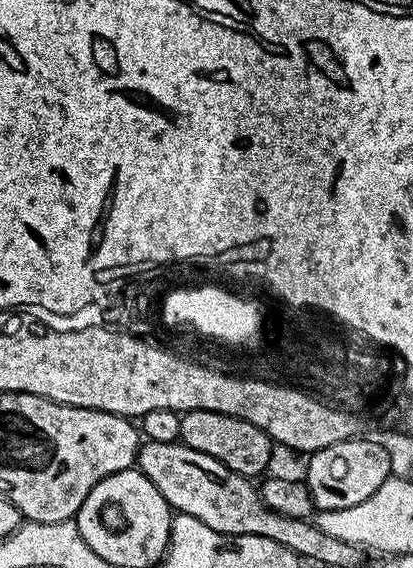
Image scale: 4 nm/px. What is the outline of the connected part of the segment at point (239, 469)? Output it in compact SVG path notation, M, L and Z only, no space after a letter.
M187 411L180 421L180 442L185 447L196 449L196 453L208 453L216 457L228 469L247 477L261 476L270 463L270 454L276 451L275 444L256 425L240 417L232 417L215 411Z

